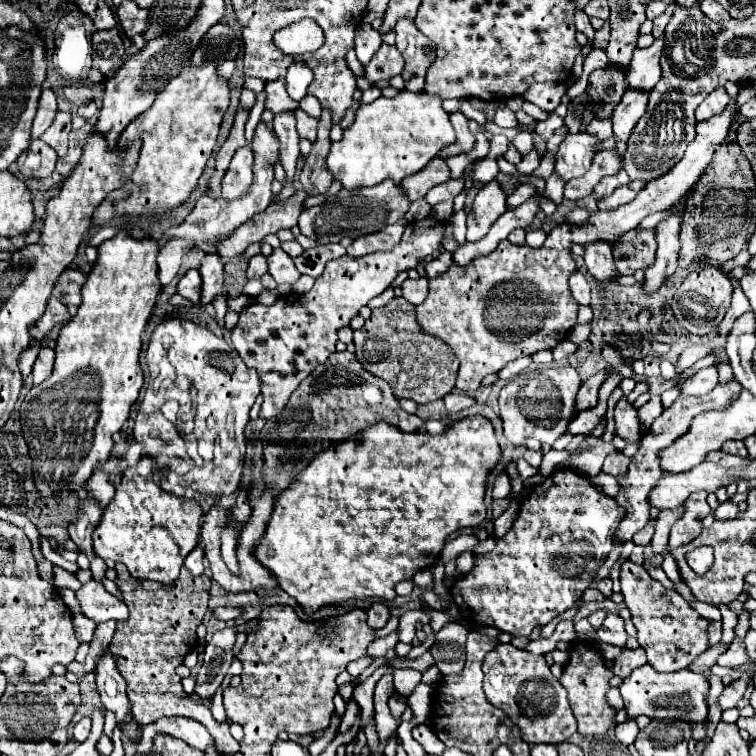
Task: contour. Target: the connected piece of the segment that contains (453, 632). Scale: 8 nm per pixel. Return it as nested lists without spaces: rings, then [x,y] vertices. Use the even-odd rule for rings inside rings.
[[[447,623],[437,635],[437,643],[431,647],[431,655],[441,673],[459,673],[465,663],[465,637],[467,627],[459,623]]]

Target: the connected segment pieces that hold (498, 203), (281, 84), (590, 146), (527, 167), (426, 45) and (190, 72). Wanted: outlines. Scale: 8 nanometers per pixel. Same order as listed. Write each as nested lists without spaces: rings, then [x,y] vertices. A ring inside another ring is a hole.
[[[497,181],[487,183],[475,197],[467,215],[467,241],[477,241],[507,211],[505,193]]]
[[[275,79],[269,81],[265,85],[265,93],[267,93],[267,101],[265,107],[271,109],[273,113],[281,113],[281,111],[295,111],[299,107],[297,101],[293,101],[285,89],[285,79]]]
[[[587,133],[567,135],[557,151],[557,175],[567,183],[575,177],[585,175],[585,171],[591,165],[591,159],[595,155],[595,147],[599,145],[599,139]]]
[[[527,155],[523,157],[523,161],[517,165],[517,173],[519,175],[529,175],[531,171],[535,171],[539,167],[539,155]]]
[[[399,19],[395,25],[397,33],[397,49],[405,59],[405,67],[401,77],[405,79],[407,91],[423,91],[425,73],[435,59],[435,43],[425,37],[413,19]]]
[[[205,63],[199,67],[187,65],[181,69],[181,73],[173,77],[157,95],[155,103],[133,123],[129,123],[129,127],[119,137],[121,147],[135,139],[143,141],[139,163],[125,187],[111,191],[111,195],[103,199],[95,223],[105,225],[115,213],[161,215],[179,207],[197,187],[197,179],[201,177],[205,163],[213,153],[227,107],[229,81],[217,73],[215,63]]]

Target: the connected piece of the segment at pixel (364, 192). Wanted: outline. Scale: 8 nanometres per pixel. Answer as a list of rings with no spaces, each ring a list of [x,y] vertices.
[[[385,181],[377,187],[367,189],[341,189],[337,195],[325,197],[319,205],[307,207],[299,217],[301,233],[307,237],[313,237],[319,245],[323,243],[339,243],[343,237],[357,239],[365,233],[375,233],[385,225],[397,223],[409,209],[409,201],[405,199],[399,185]]]

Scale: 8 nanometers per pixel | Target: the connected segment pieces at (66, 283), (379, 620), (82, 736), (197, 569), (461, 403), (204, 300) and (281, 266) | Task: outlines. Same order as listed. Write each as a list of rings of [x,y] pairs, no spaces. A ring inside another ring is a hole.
[[[67,269],[57,281],[57,285],[53,289],[53,297],[63,301],[65,305],[79,305],[83,283],[85,283],[85,275],[81,271]]]
[[[373,603],[369,609],[367,609],[367,625],[371,629],[381,629],[385,627],[389,619],[389,609],[383,605],[383,603]]]
[[[83,717],[77,725],[75,725],[75,731],[73,731],[73,737],[83,743],[87,737],[89,737],[89,731],[91,731],[91,719],[89,717]]]
[[[199,543],[189,555],[187,555],[187,559],[185,559],[185,567],[193,573],[193,575],[201,575],[203,573],[203,545]]]
[[[451,391],[449,395],[445,395],[445,407],[447,411],[461,411],[465,407],[471,407],[475,401],[467,395],[459,395],[457,391]]]
[[[209,253],[203,257],[203,263],[199,267],[201,273],[201,305],[213,303],[217,295],[223,295],[223,259],[217,259],[217,255]]]
[[[275,249],[267,257],[267,265],[269,265],[269,275],[277,283],[295,283],[301,277],[301,273],[293,265],[293,259],[283,249]]]

